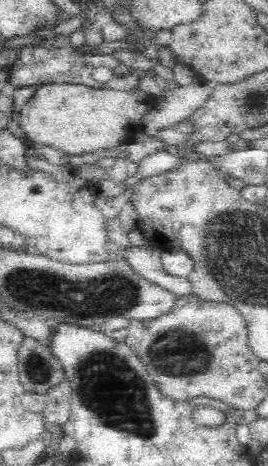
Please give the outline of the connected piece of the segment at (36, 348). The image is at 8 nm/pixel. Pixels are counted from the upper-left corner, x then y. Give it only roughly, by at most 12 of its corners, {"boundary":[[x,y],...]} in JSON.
{"boundary":[[24,337],[18,374],[25,391],[45,394],[64,379],[47,342]]}

